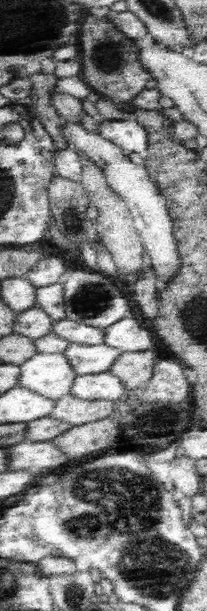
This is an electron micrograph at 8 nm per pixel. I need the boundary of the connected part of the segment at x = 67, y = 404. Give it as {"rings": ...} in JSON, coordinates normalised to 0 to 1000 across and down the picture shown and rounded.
{"rings":[[[333,643],[266,658],[246,679],[367,699],[527,684],[556,678],[556,664],[565,661],[531,655],[401,653]]]}

